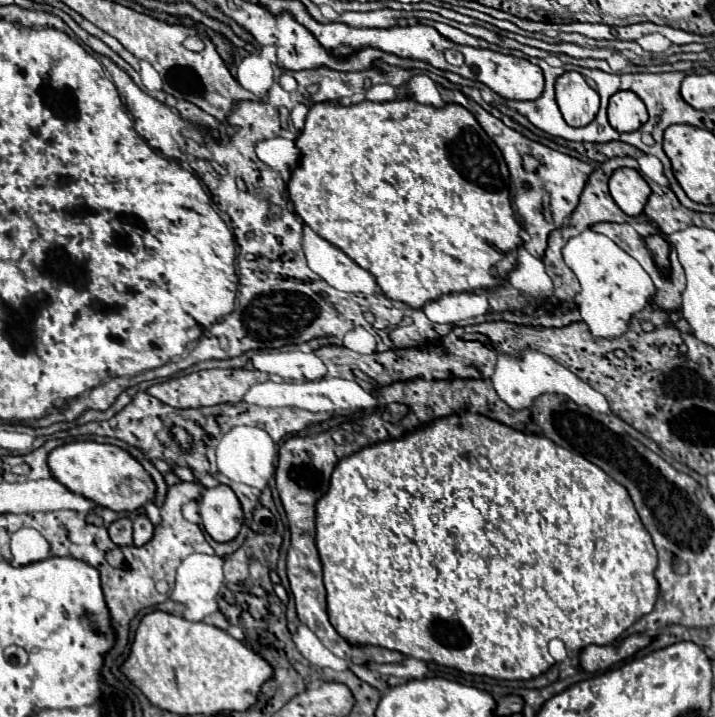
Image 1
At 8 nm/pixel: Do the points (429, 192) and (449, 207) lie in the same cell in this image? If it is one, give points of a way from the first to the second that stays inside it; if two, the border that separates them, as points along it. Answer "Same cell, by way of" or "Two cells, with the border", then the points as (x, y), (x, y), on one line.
Same cell, by way of (438, 193)

